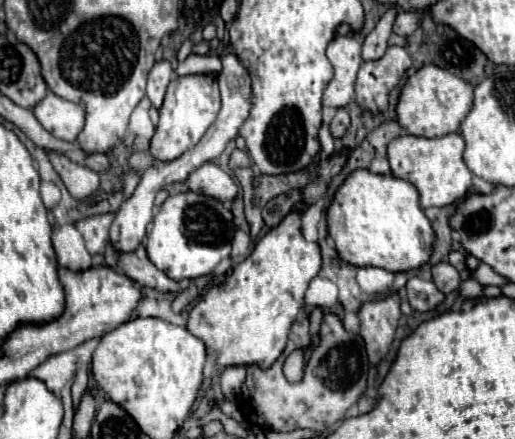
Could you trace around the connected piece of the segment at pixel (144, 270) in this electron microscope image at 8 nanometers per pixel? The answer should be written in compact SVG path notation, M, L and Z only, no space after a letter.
M142 245L132 253L120 253L118 265L126 271L128 277L132 277L142 287L150 287L160 293L180 291L180 283L172 281L164 271L156 269L156 265L146 257L146 249Z

